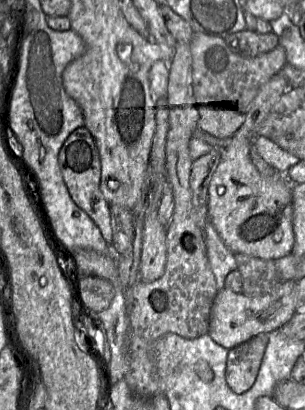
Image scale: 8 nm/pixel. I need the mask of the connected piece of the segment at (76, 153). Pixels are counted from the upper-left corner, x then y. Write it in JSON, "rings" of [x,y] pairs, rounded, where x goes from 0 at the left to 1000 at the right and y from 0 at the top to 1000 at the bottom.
{"rings":[[[279,307],[246,315],[220,334],[193,368],[190,395],[207,439],[236,488],[308,539],[344,588],[354,595],[367,595],[370,568],[361,532],[361,498],[328,461],[331,393],[325,368],[302,327]]]}

